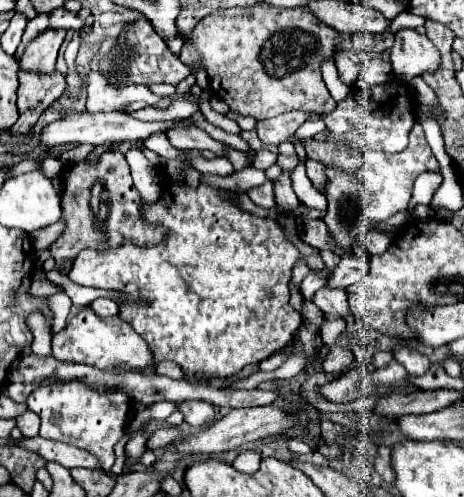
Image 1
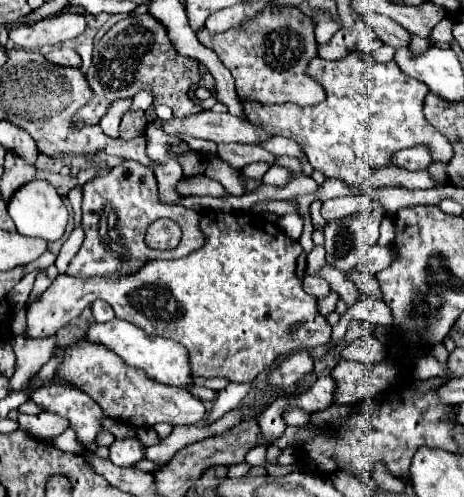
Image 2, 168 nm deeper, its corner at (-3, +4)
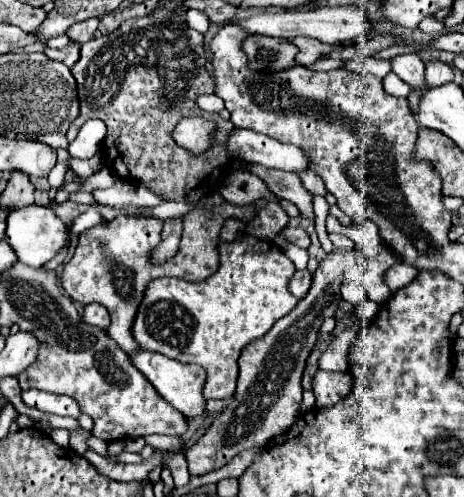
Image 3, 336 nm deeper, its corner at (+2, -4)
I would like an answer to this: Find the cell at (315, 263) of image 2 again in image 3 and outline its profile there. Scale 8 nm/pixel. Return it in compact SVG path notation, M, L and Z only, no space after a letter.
M283 228L283 230L281 230L281 236L283 236L287 242L291 242L291 244L295 244L295 246L299 246L299 248L309 248L309 244L311 244L307 232L301 230L301 228Z

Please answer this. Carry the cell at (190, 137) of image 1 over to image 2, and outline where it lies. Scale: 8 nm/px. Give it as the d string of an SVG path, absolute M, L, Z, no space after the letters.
M218 144L216 154L238 170L242 170L244 164L250 164L250 162L260 162L260 160L264 160L268 164L274 162L274 154L270 154L264 148L254 146L254 144Z

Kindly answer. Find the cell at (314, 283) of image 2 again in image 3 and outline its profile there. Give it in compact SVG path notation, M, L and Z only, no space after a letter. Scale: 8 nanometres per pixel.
M307 268L305 270L295 270L295 274L289 280L289 290L297 298L303 298L309 288L311 288L311 272Z

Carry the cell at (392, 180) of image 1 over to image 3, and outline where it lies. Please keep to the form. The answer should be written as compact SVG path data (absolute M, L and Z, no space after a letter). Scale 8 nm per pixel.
M335 250L333 254L327 254L313 274L313 284L307 296L299 300L295 310L277 320L277 324L263 338L247 344L245 352L241 352L239 380L233 402L213 420L209 430L185 454L191 476L217 470L243 450L267 446L271 438L287 432L289 424L297 420L301 414L301 376L305 370L305 360L313 350L321 322L333 316L339 308L343 270L343 252Z

